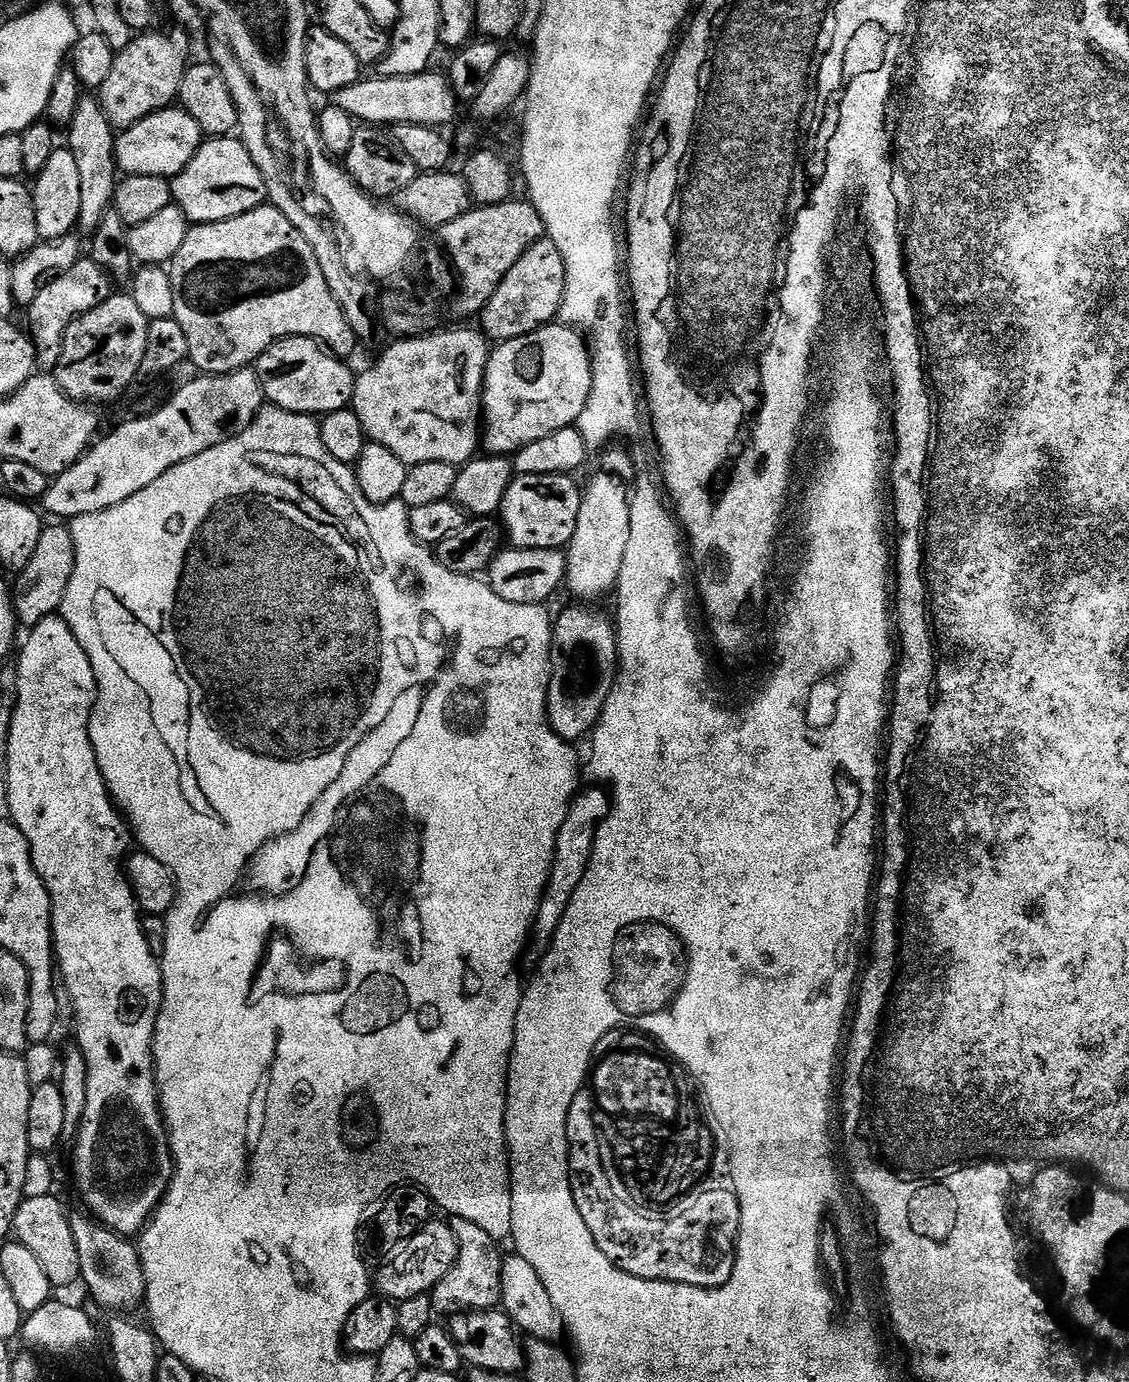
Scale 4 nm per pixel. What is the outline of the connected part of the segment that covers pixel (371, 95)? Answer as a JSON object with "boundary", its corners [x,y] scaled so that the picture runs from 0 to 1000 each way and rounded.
{"boundary":[[[380,51],[369,55],[330,54],[330,58],[321,56],[296,67],[297,77],[306,80],[313,88],[322,91],[350,91],[352,90],[376,90],[389,93],[404,84],[406,73],[396,54]]]}

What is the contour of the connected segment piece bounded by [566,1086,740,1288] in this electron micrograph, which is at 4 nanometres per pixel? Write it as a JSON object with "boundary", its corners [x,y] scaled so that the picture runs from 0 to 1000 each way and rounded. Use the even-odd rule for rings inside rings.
{"boundary":[[[516,787],[508,793],[502,806],[501,821],[503,828],[503,851],[506,852],[506,863],[516,884],[522,888],[523,893],[537,910],[546,918],[551,918],[554,922],[572,925],[573,926],[589,926],[601,928],[608,931],[619,932],[639,932],[652,918],[652,899],[655,895],[655,878],[650,875],[649,871],[654,869],[652,865],[635,865],[634,870],[624,875],[614,875],[601,880],[585,881],[573,880],[565,874],[562,874],[549,869],[543,860],[539,860],[538,852],[531,848],[531,842],[536,839],[534,827],[531,828],[528,808],[530,800],[527,791],[522,787]]]}

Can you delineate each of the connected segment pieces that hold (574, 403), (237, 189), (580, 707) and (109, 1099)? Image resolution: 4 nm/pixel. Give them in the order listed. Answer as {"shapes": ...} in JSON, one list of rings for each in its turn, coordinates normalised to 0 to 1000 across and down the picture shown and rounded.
{"shapes":[[[[490,233],[484,234],[483,237],[477,237],[465,243],[440,248],[432,255],[432,264],[430,265],[430,271],[429,271],[429,285],[427,287],[428,326],[438,330],[453,331],[454,329],[461,327],[466,323],[469,323],[469,320],[477,320],[477,317],[487,317],[487,314],[491,314],[494,311],[508,309],[511,302],[516,300],[516,297],[519,297],[519,291],[523,288],[523,281],[524,258],[523,257],[523,252],[519,248],[518,244],[509,237],[500,236],[496,233]]],[[[208,98],[184,100],[168,114],[165,123],[151,128],[152,143],[167,163],[189,162],[218,155],[237,145],[232,123],[225,120],[221,109]]],[[[510,438],[514,440],[503,440],[495,446],[492,446],[489,452],[489,482],[485,487],[485,522],[489,526],[490,530],[493,530],[499,535],[504,537],[511,537],[517,532],[523,530],[528,525],[531,523],[531,517],[534,517],[535,512],[540,509],[544,504],[544,499],[546,497],[546,488],[549,486],[549,467],[546,459],[546,452],[543,446],[539,446],[535,443],[531,443],[531,439],[528,438]]],[[[50,444],[49,446],[42,446],[37,450],[34,450],[24,458],[25,461],[20,463],[16,469],[16,475],[18,472],[18,478],[12,480],[15,486],[15,496],[12,501],[12,509],[11,511],[12,520],[8,525],[8,531],[5,533],[5,543],[6,543],[6,554],[7,554],[7,572],[8,572],[8,589],[11,596],[16,598],[16,601],[19,601],[19,603],[23,606],[23,609],[27,612],[27,618],[28,619],[28,626],[30,630],[34,632],[34,635],[37,635],[37,638],[41,641],[41,644],[44,647],[44,653],[46,653],[46,679],[48,681],[48,688],[50,690],[50,696],[51,701],[55,706],[58,709],[58,714],[62,716],[62,721],[65,723],[65,731],[66,732],[66,742],[66,742],[66,750],[67,750],[66,755],[74,760],[74,765],[76,766],[76,771],[78,772],[78,782],[76,783],[76,806],[73,808],[73,812],[71,813],[71,819],[67,821],[66,826],[66,830],[67,830],[67,840],[64,842],[64,851],[67,853],[67,860],[71,862],[71,865],[74,868],[74,873],[77,875],[79,878],[84,882],[88,883],[89,886],[92,886],[97,889],[98,891],[104,891],[106,894],[111,896],[123,895],[124,892],[131,888],[132,883],[138,878],[139,874],[142,873],[142,870],[145,869],[145,865],[149,863],[149,859],[152,855],[152,830],[149,826],[149,817],[145,815],[145,807],[142,805],[142,789],[138,787],[138,772],[135,768],[135,752],[136,751],[136,745],[138,745],[138,737],[142,733],[142,729],[143,728],[143,722],[145,721],[145,705],[143,703],[143,695],[133,687],[133,685],[129,682],[129,676],[126,673],[124,669],[126,665],[126,661],[122,656],[122,652],[120,651],[120,645],[117,645],[117,641],[113,638],[112,633],[110,630],[112,628],[112,623],[115,619],[115,614],[119,611],[119,605],[115,601],[115,597],[108,590],[105,585],[103,583],[102,579],[99,578],[98,575],[96,573],[94,566],[90,563],[90,557],[87,554],[87,548],[83,546],[83,540],[80,537],[80,531],[78,530],[78,520],[81,519],[81,511],[85,509],[85,488],[83,488],[83,482],[80,482],[80,476],[76,476],[76,470],[73,470],[73,467],[69,465],[69,462],[66,462],[66,459],[62,456],[62,453],[58,450],[56,446]]]]}

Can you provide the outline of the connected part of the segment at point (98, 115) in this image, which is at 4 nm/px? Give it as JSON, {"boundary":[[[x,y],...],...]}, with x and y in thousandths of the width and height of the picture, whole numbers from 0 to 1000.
{"boundary":[[[74,68],[71,70],[68,82],[66,82],[64,90],[59,92],[58,98],[60,98],[58,106],[66,111],[69,119],[69,127],[71,127],[71,151],[69,151],[67,165],[72,171],[80,172],[87,166],[90,158],[99,151],[99,144],[103,140],[105,132],[104,96],[94,85],[88,72],[81,68]]]}

